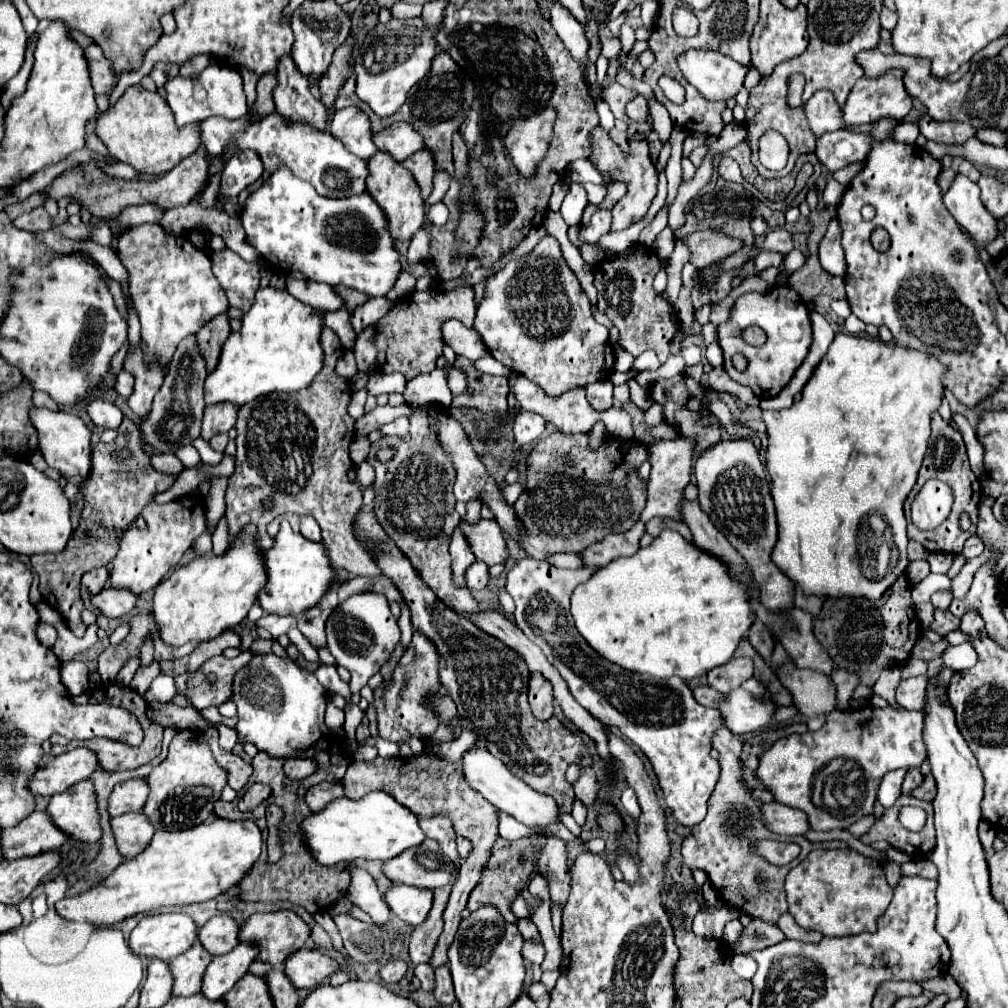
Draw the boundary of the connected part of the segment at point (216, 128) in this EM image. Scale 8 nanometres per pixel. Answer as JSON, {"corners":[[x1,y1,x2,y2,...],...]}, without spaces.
{"corners":[[276,112,268,114,268,118,256,118,252,124,252,114,236,120,228,118,208,118,200,124,202,142,206,144,212,156,218,156,232,138,240,150,254,150,268,174,274,174,280,166,288,166,292,174,300,180,310,182,318,194,328,198,344,198,350,194,362,192,366,186,368,168,366,162,356,158,352,152,344,150,342,142,336,142,330,132,316,130,316,126,304,126,304,122,284,122]]}

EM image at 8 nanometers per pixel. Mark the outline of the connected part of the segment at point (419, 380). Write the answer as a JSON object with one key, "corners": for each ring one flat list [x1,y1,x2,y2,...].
{"corners":[[434,370,430,374,416,376,412,382,406,384,406,390,402,394,406,398,406,404,412,404,410,398,416,398,416,404,426,404,426,402,438,402,446,408,452,404,452,394,446,386,446,372]]}

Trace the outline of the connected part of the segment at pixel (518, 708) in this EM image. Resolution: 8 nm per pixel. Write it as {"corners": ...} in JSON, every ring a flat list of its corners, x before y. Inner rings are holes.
{"corners":[[374,486,364,490,364,504,360,516,356,518,356,534,362,538,372,538,382,542,378,546,376,558,382,572,398,586,404,602,412,612,412,624,416,630,426,634,440,652,440,682,456,702,460,720,470,728,480,744,500,758,508,770,524,780,528,786,542,794,556,798,562,812,570,812,574,804,574,790,566,782,564,772,570,762,582,766,592,766,588,744,580,734,570,732,560,720,536,720,528,706,528,678,530,670,526,662,504,642,492,638,478,630,472,622,460,618,456,612,438,602,436,594,422,582,418,572,412,568,410,560,396,548,396,544,386,536,382,526,374,516],[496,734,496,738,492,738]]}

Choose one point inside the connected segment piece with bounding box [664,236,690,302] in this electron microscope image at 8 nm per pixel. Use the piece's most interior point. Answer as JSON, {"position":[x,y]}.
{"position":[680,256]}

